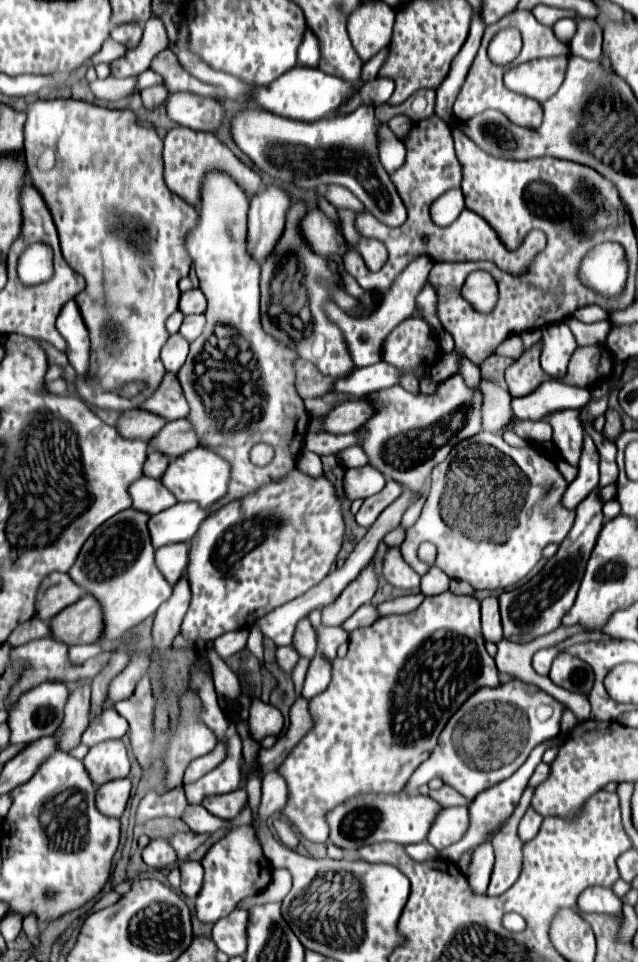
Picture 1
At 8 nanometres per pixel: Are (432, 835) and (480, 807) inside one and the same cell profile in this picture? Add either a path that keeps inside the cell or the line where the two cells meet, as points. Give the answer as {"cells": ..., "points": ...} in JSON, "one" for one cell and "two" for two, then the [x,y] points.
{"cells":"two","points":[[438,851],[452,846],[455,842],[459,842],[465,835],[465,832],[469,829],[468,807]]}

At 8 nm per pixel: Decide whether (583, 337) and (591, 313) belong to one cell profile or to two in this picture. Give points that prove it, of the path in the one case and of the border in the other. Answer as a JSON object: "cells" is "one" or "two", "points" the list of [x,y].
{"cells":"two","points":[[572,316],[573,318],[577,318],[579,322],[587,324],[609,319]]}

